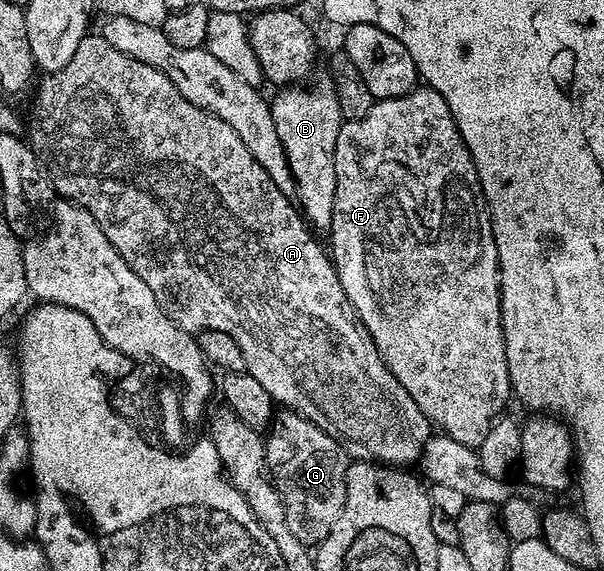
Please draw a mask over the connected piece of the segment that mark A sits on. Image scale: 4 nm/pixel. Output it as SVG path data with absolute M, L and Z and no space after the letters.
M99 32L88 33L78 44L69 62L60 71L48 73L43 79L39 95L35 98L35 131L29 137L35 159L43 167L59 197L68 198L70 202L85 208L85 212L89 212L89 216L101 224L101 232L105 232L109 244L113 244L121 260L125 260L125 264L129 264L129 268L133 268L133 272L145 280L149 292L157 296L157 304L161 304L172 322L193 335L198 335L200 330L229 332L229 336L237 340L237 348L241 348L241 356L245 356L246 371L253 376L253 380L258 380L276 403L294 410L302 418L308 418L317 424L317 428L336 438L352 459L386 464L392 468L407 468L410 462L418 463L423 446L433 434L431 423L421 408L417 408L413 396L409 396L393 372L389 372L373 340L367 335L367 329L355 317L355 310L345 296L345 288L341 288L339 274L328 251L319 247L312 227L305 221L296 203L283 194L277 184L273 184L269 172L265 172L249 148L241 144L241 136L237 136L237 132L233 132L225 120L197 108L197 104L189 104L189 100L177 92L173 80L169 80L167 74L157 72L157 68L149 64L141 64L141 60L133 60L133 56L125 56L125 52L117 52L117 48L105 41Z

